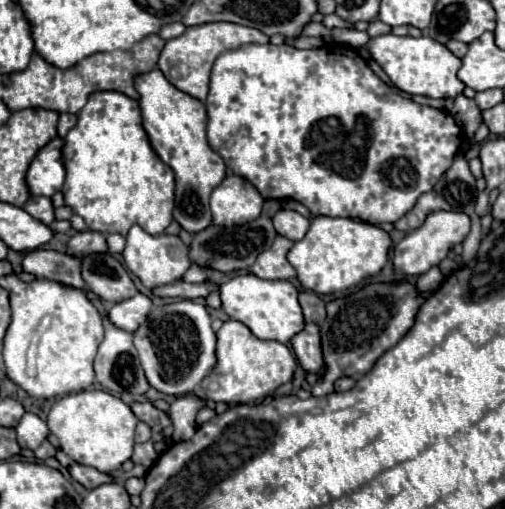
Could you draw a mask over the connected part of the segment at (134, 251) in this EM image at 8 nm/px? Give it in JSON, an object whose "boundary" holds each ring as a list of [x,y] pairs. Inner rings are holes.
{"boundary":[[[133,225],[129,229],[127,245],[125,245],[125,251],[123,251],[123,259],[125,259],[127,269],[135,277],[139,277],[139,281],[147,289],[155,289],[155,287],[161,287],[161,285],[169,285],[169,283],[181,281],[183,273],[191,265],[191,261],[189,261],[189,247],[179,237],[173,237],[173,235],[167,235],[167,233],[149,235],[139,225]]]}

